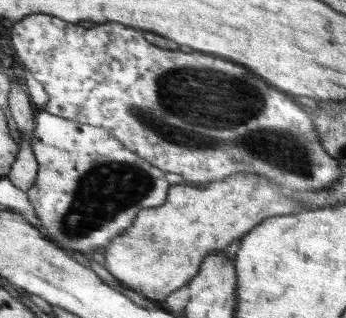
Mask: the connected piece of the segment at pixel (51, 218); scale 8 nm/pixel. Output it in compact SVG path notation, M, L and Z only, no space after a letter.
M47 109L40 110L36 120L37 127L31 141L41 167L37 184L28 192L38 211L43 232L63 249L71 253L105 251L116 237L135 223L139 213L167 203L172 188L167 181L167 172L129 149L107 129L61 117Z

